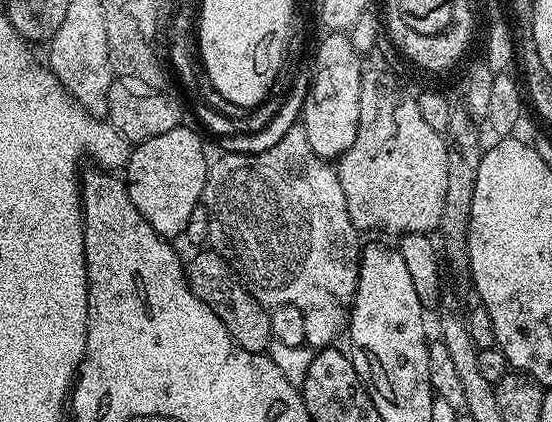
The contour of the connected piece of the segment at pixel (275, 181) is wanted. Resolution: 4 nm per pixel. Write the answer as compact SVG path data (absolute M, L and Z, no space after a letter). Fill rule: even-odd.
M298 123L292 125L267 151L258 153L234 153L232 151L222 152L222 157L218 161L214 160L209 167L209 174L205 180L205 196L203 204L209 213L209 239L208 244L222 257L229 260L229 264L237 270L241 280L253 292L253 298L261 305L272 307L274 305L294 305L303 311L305 322L307 323L307 339L305 344L314 350L324 349L332 346L337 336L346 332L350 317L353 316L353 300L357 294L357 284L361 274L361 251L363 241L357 237L359 231L354 227L351 215L347 211L347 199L343 195L343 187L337 178L336 168L326 158L315 155L311 151L311 143L307 143L307 131L305 126Z

